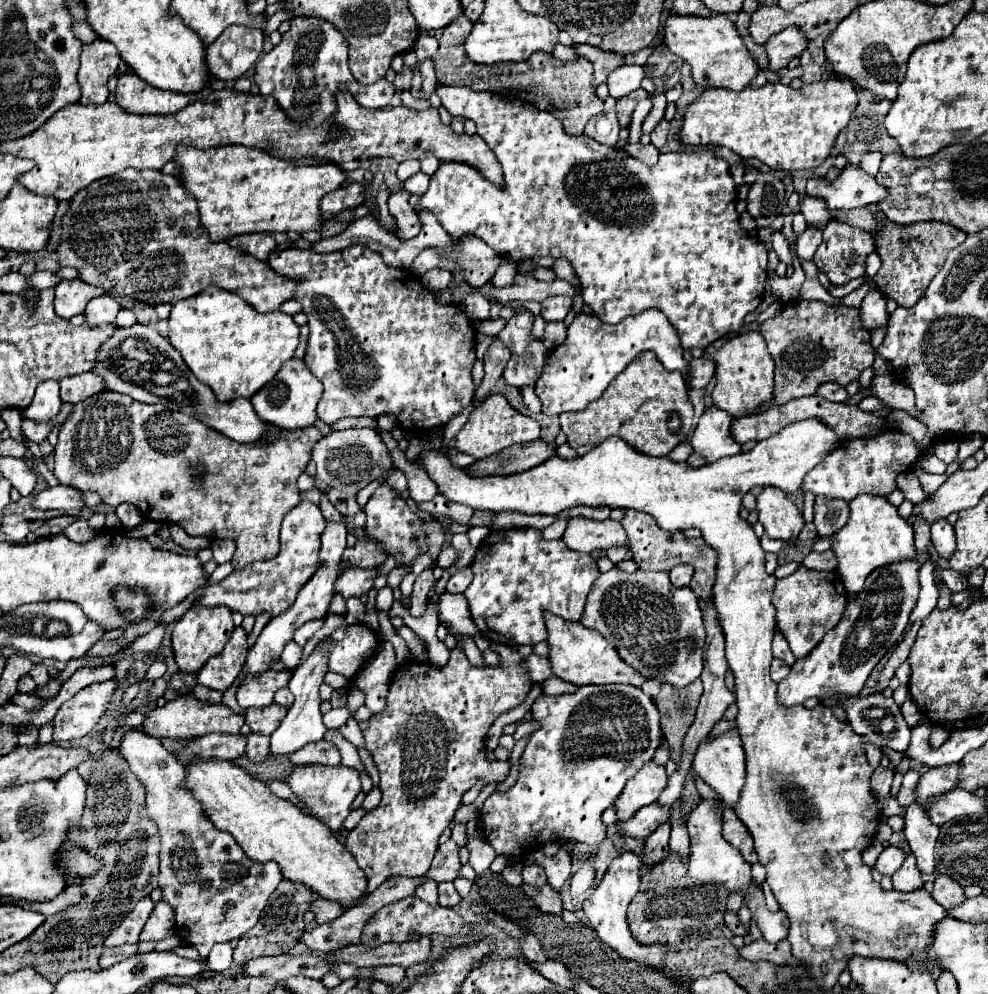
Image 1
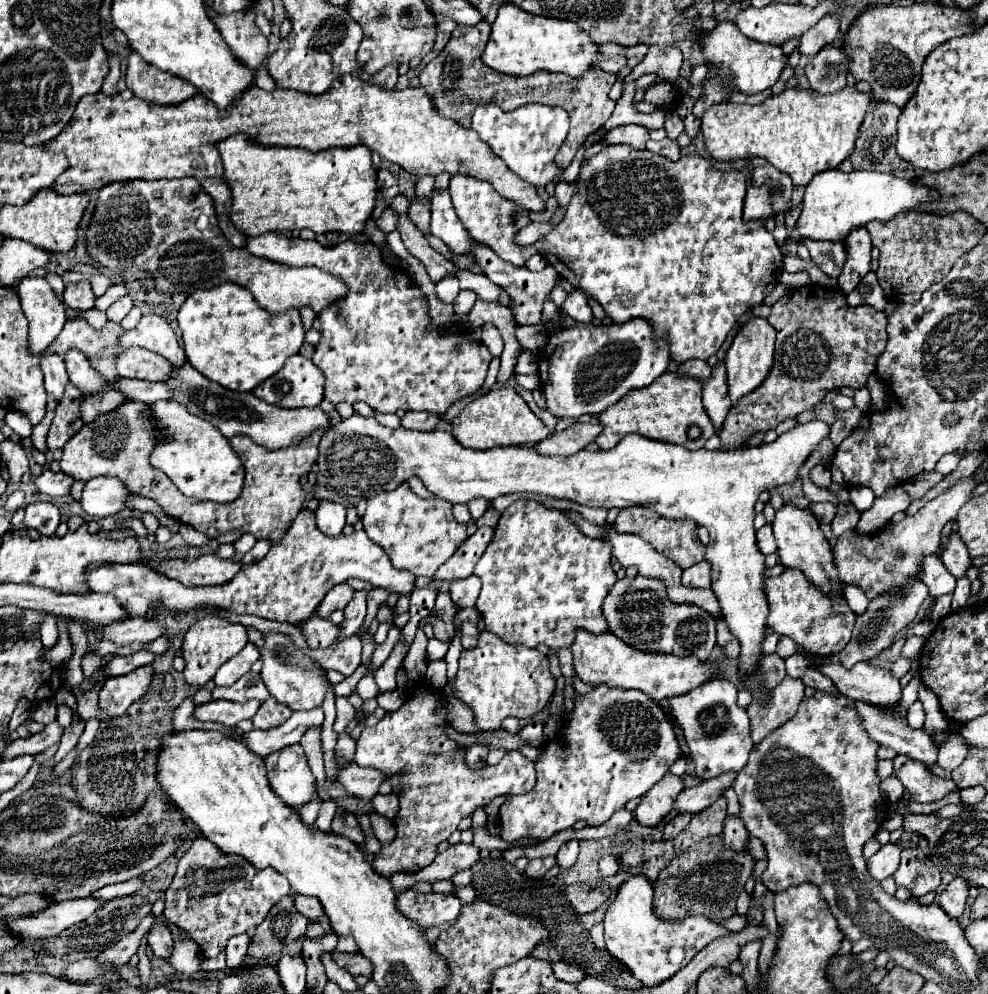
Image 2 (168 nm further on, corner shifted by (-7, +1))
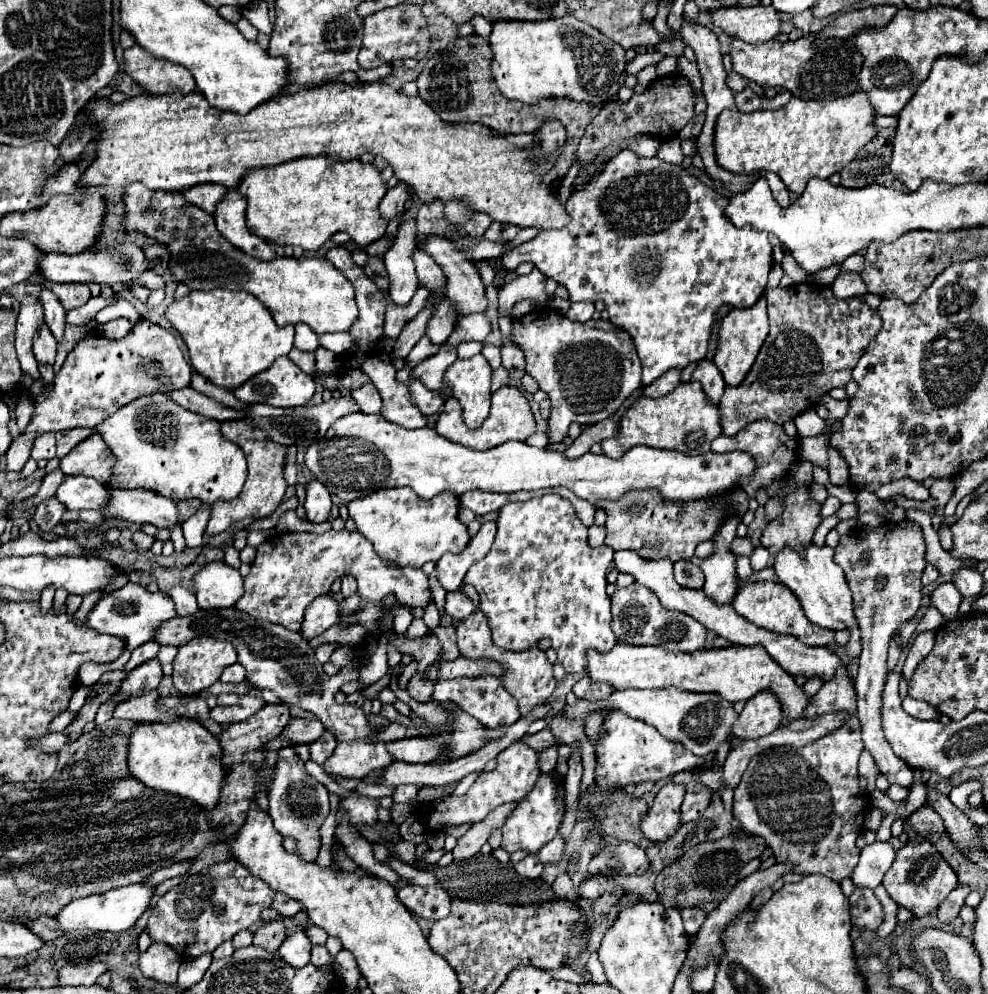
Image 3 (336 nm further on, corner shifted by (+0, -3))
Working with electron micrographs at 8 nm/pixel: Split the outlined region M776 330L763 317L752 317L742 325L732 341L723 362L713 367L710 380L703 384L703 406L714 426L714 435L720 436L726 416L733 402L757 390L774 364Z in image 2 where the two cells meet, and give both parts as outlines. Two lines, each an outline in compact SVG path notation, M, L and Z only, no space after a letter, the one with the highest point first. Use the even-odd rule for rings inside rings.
M754 316L739 329L723 361L728 395L732 402L737 402L744 395L757 390L757 387L760 387L763 380L766 379L767 374L770 374L771 366L774 364L776 337L776 330L763 317Z
M723 362L713 367L710 380L703 384L703 406L714 426L714 435L720 436L726 416L733 402L728 395L727 376Z

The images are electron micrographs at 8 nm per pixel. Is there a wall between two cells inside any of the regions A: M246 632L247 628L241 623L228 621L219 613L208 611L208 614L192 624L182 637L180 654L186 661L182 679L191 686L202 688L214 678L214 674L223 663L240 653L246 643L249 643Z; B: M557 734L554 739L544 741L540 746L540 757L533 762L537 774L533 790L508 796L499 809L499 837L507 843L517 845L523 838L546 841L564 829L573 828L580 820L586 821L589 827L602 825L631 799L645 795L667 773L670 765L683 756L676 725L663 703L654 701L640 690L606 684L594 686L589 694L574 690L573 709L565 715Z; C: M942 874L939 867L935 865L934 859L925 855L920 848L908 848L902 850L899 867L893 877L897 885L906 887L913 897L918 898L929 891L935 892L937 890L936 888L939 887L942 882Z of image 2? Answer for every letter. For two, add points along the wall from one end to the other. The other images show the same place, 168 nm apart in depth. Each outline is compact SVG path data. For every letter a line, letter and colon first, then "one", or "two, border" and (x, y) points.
A: one
B: one
C: one

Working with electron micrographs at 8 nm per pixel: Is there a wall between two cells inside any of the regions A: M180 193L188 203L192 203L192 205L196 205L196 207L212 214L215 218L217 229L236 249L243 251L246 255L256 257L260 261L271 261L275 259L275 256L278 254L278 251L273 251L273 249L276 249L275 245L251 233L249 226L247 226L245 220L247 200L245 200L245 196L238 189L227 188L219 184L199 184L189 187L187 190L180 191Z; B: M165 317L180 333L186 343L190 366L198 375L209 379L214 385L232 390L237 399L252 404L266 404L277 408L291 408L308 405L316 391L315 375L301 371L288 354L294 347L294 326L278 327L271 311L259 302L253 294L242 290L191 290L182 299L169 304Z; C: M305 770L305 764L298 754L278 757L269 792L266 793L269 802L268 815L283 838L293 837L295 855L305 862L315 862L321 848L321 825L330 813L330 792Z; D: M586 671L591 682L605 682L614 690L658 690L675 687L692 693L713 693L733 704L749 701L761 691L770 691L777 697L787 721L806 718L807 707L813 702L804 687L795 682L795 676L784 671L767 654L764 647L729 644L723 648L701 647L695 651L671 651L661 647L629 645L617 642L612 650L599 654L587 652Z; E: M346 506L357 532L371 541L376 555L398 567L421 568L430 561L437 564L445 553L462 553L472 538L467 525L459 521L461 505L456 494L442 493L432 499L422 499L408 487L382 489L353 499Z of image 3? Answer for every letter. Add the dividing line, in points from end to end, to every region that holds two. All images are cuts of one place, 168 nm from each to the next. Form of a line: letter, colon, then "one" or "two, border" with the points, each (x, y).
A: two, border (228, 188), (216, 203), (213, 214)
B: two, border (287, 356), (279, 356), (266, 369), (254, 374), (232, 390)
C: one
D: one
E: one

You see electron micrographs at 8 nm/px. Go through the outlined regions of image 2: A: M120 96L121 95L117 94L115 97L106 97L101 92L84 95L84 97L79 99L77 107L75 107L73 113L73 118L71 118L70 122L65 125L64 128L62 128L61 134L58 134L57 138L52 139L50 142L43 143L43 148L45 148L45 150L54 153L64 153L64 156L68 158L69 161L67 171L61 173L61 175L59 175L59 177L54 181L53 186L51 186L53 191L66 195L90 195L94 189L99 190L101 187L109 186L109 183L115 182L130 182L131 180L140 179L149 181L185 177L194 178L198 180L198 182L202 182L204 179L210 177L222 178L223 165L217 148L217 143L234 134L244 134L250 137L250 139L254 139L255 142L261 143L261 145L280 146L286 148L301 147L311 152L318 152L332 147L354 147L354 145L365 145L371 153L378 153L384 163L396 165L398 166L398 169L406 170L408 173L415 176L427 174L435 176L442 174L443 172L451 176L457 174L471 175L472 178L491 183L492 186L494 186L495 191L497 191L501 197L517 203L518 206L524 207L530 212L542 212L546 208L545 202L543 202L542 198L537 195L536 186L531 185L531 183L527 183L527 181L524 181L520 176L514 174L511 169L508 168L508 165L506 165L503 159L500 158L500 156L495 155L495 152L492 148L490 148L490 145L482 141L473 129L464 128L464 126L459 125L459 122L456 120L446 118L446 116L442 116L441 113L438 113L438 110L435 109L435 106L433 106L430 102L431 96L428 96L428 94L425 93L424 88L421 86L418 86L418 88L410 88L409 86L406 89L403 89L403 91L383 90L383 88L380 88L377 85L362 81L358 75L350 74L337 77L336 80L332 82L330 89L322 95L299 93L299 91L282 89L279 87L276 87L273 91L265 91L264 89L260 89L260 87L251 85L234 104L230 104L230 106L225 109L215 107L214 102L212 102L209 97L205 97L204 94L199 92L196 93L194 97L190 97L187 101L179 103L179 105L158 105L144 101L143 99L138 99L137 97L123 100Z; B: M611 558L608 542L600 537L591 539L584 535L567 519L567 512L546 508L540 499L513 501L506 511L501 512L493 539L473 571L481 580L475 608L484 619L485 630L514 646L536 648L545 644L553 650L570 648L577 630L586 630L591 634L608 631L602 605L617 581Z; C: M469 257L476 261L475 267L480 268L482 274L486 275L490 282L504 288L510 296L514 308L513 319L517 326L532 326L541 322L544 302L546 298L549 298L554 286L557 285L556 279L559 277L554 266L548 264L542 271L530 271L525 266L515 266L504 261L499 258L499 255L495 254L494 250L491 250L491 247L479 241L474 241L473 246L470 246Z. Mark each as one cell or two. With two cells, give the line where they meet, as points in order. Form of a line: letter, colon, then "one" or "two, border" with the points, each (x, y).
A: one
B: one
C: one

